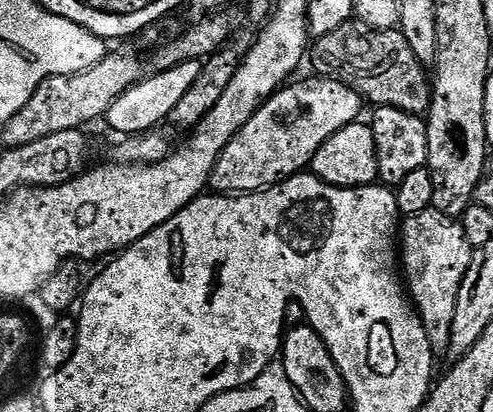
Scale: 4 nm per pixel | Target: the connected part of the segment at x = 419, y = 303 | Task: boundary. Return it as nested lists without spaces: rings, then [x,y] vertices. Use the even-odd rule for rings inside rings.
[[[439,211],[407,215],[400,223],[400,271],[404,276],[404,287],[428,333],[428,345],[432,345],[435,356],[449,352],[452,337],[452,316],[456,313],[456,297],[460,297],[460,285],[468,265],[472,265],[474,248],[468,245],[464,229],[457,219],[441,215]]]

